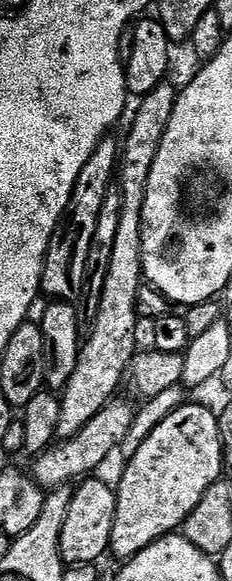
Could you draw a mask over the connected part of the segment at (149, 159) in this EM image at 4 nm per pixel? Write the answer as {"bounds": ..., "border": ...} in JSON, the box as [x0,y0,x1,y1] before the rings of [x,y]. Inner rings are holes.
{"bounds":[57,82,178,441],"border":[[[172,82],[160,84],[150,94],[139,97],[136,117],[128,128],[128,137],[122,140],[118,161],[118,191],[122,194],[122,218],[118,218],[118,234],[114,238],[114,250],[110,254],[110,266],[106,282],[102,286],[102,298],[98,304],[98,318],[94,330],[83,337],[78,366],[60,396],[62,414],[58,417],[57,441],[69,440],[106,407],[125,383],[128,367],[138,351],[135,342],[135,326],[138,319],[136,303],[140,300],[140,284],[145,283],[142,262],[142,216],[146,206],[146,186],[150,182],[150,170],[154,170],[154,158],[162,146],[162,138],[170,126],[178,88]]]}

